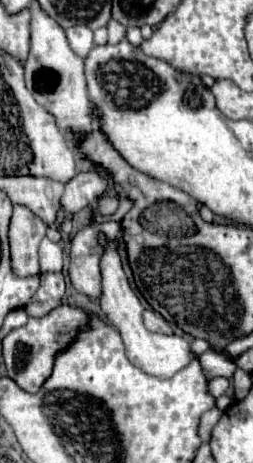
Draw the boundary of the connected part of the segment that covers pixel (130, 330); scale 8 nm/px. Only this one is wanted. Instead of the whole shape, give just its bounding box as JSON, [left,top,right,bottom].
[100,239,198,379]

